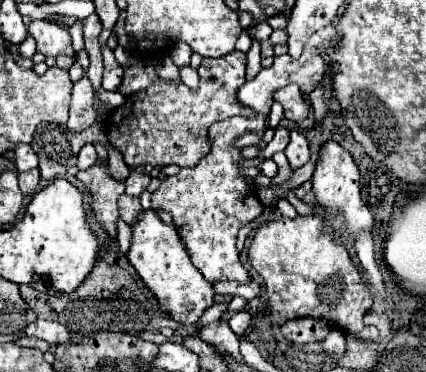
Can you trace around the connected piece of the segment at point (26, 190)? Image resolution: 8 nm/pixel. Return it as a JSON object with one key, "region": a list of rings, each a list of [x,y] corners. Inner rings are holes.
{"region":[[[35,168],[35,170],[29,170],[29,172],[21,172],[19,174],[19,186],[21,186],[21,192],[23,192],[23,196],[31,196],[35,190],[37,190],[37,186],[39,186],[39,170]]]}

